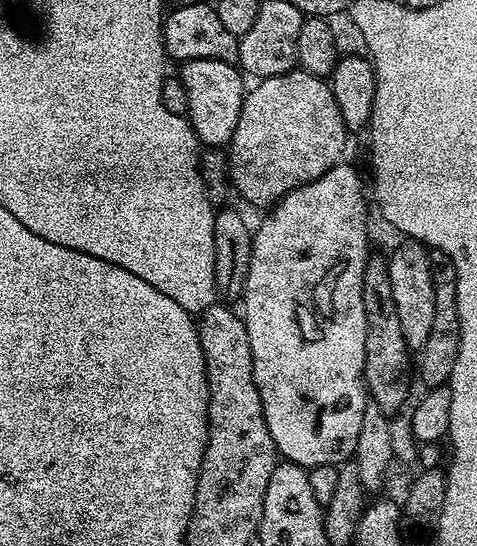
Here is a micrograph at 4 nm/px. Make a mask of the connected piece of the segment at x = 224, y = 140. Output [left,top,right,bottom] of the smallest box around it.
[179,59,247,149]

